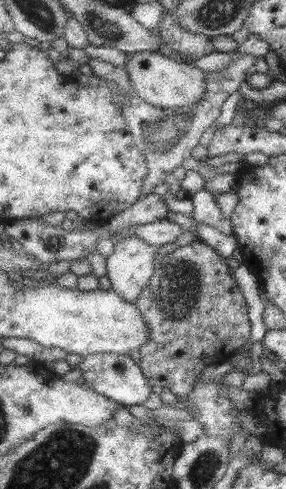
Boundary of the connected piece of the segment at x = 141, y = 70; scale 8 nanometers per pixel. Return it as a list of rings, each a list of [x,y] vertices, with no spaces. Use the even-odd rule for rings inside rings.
[[[147,50],[129,54],[125,69],[139,97],[160,108],[179,109],[179,107],[197,105],[207,93],[207,74],[203,69],[197,69],[192,64],[177,63],[175,59],[155,51]]]

